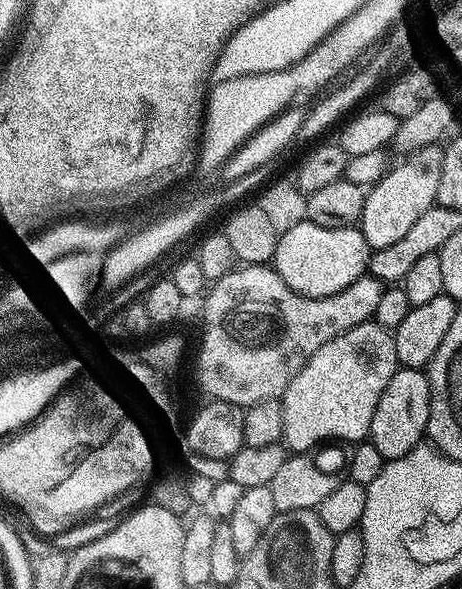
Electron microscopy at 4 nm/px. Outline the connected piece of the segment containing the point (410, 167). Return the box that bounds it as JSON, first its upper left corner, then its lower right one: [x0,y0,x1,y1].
[360,154,435,249]

